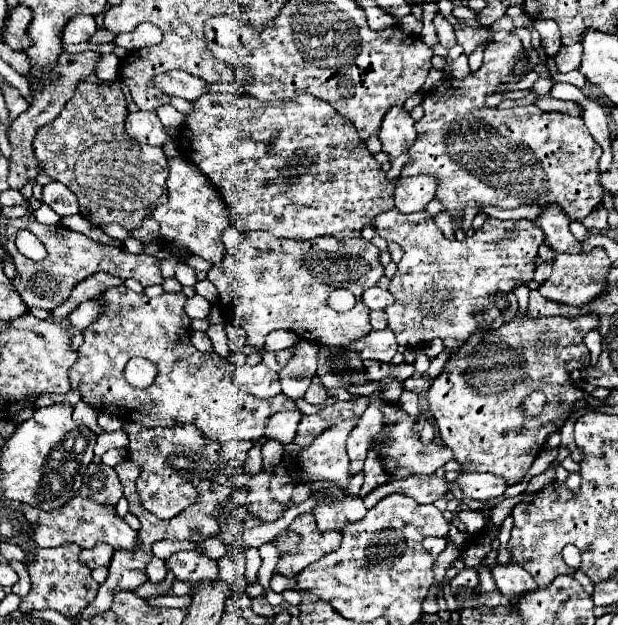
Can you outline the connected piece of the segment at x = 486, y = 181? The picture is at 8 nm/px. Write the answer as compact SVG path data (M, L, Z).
M508 36L508 38L504 38L502 42L490 42L488 46L486 46L486 50L484 50L484 62L482 62L482 66L480 66L480 70L476 70L476 72L470 72L466 78L462 78L462 80L458 80L458 78L446 78L438 88L434 88L432 92L428 92L426 96L424 96L424 102L422 102L422 106L424 106L424 116L422 116L422 120L420 122L416 122L416 132L418 132L418 136L416 136L416 142L410 146L410 150L408 150L408 154L410 154L410 158L408 158L408 162L406 162L406 166L402 168L402 178L410 178L410 176L418 176L418 174L432 174L432 178L436 178L436 200L440 200L440 204L444 206L444 210L442 212L446 212L450 218L452 218L452 224L454 224L454 228L458 228L458 224L462 222L462 218L464 218L464 208L466 208L466 204L470 204L470 202L478 202L480 206L496 206L496 208L502 208L502 210L506 210L506 208L518 208L518 206L522 206L522 204L538 204L538 206L544 206L544 204L554 204L554 202L558 202L564 210L566 210L566 214L572 218L572 220L584 220L598 204L600 204L600 200L602 200L602 186L600 186L600 182L598 182L598 158L602 156L602 148L600 148L600 144L598 142L594 142L594 138L590 136L590 132L586 130L586 126L584 126L584 122L582 122L582 118L574 118L574 116L566 116L566 114L560 114L560 112L542 112L542 110L538 110L536 106L527 106L527 107L519 107L519 110L515 110L515 114L506 114L504 110L498 110L498 108L488 108L488 106L484 106L484 102L486 102L486 98L490 96L490 94L494 94L496 92L496 88L500 86L500 84L504 84L502 82L502 78L512 78L512 66L516 64L516 58L522 54L522 44L520 44L520 40L516 38L516 36Z

